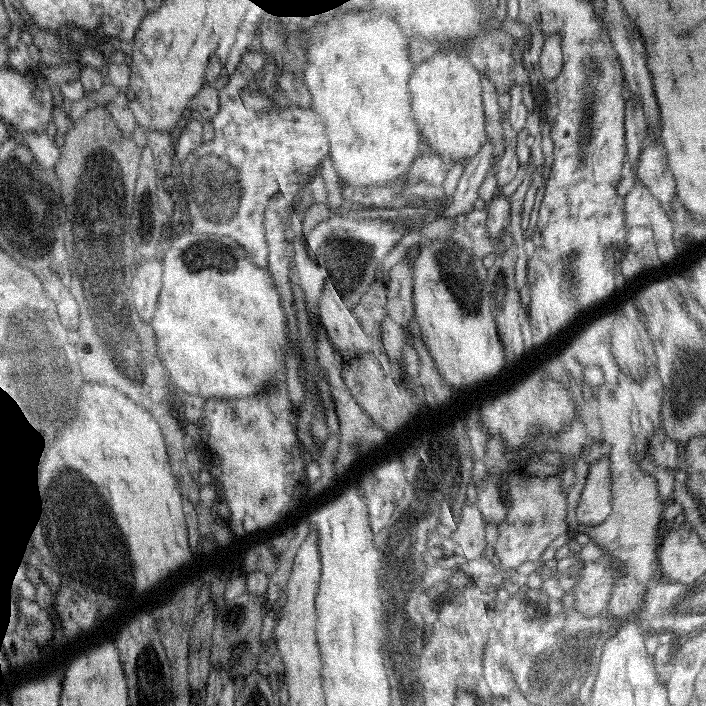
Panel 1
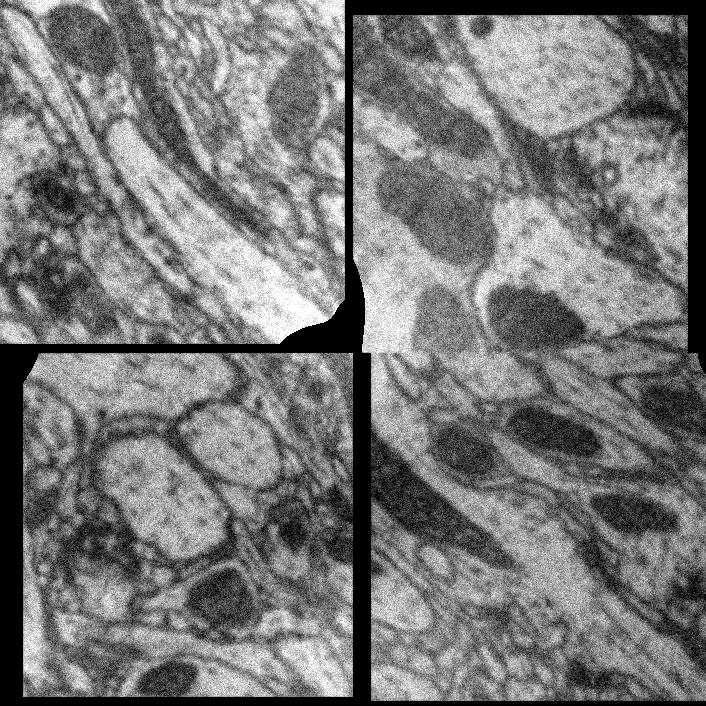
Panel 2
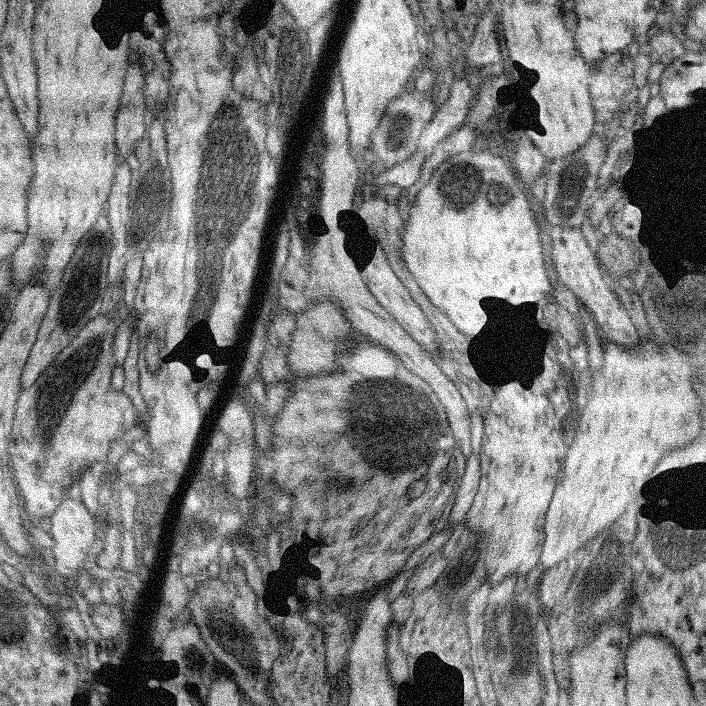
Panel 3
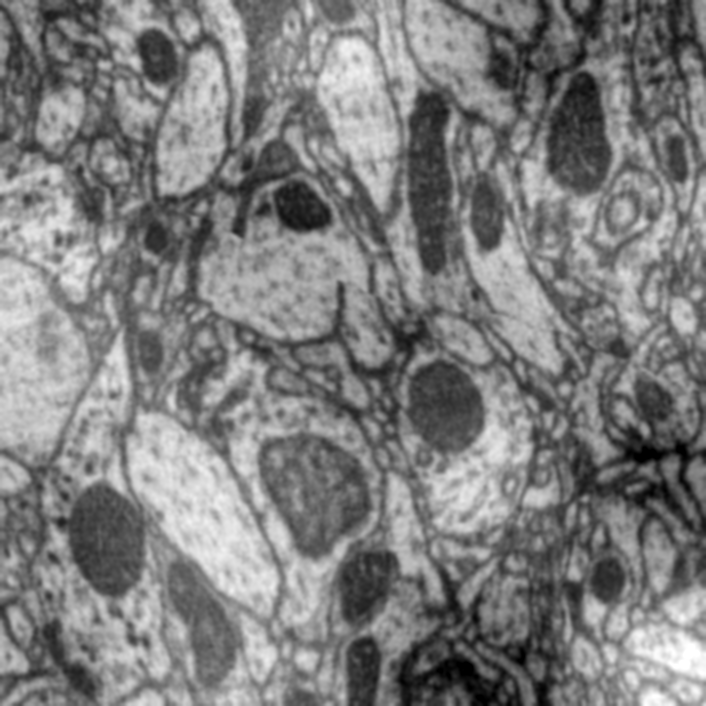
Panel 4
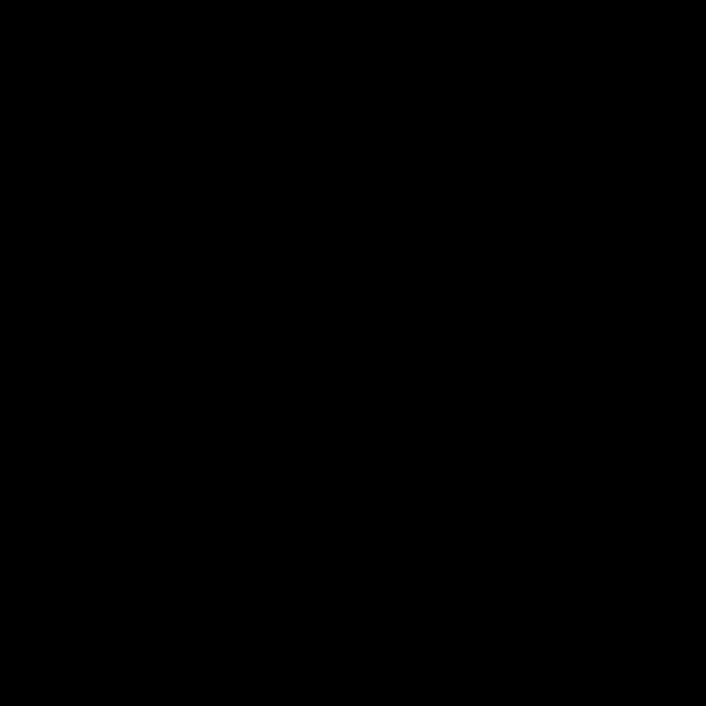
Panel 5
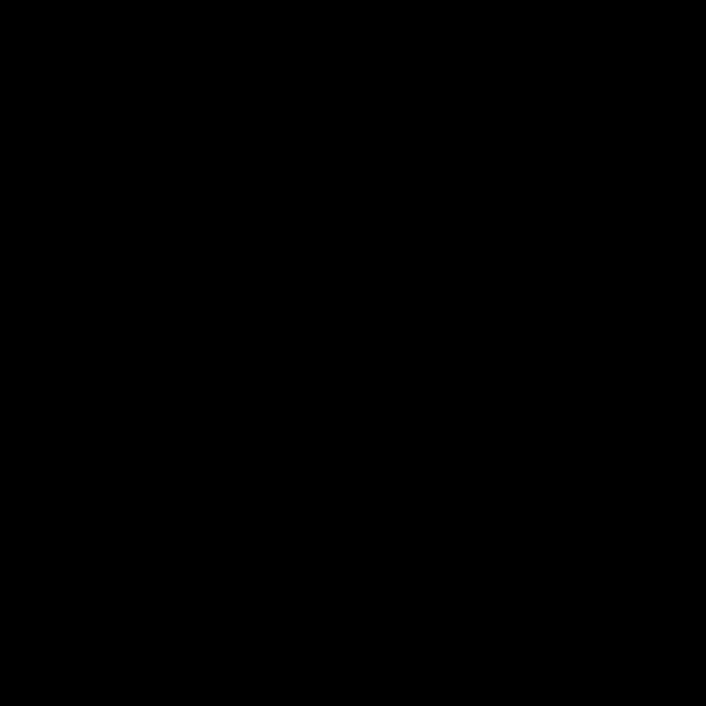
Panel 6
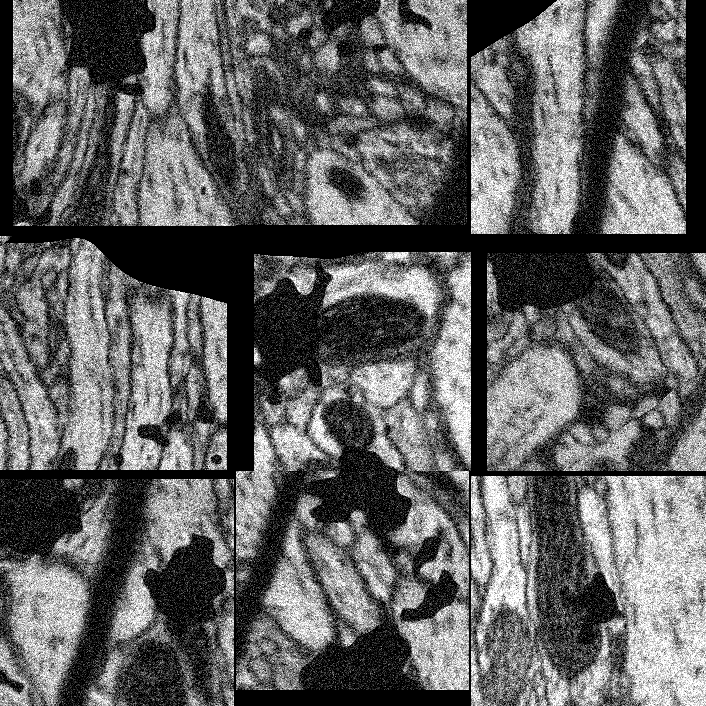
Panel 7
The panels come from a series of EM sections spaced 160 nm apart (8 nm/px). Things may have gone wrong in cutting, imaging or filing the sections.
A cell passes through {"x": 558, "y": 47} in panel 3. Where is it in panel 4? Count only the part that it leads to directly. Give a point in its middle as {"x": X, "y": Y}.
{"x": 191, "y": 142}

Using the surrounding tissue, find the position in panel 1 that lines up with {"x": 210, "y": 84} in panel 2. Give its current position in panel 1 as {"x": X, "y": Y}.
{"x": 465, "y": 588}

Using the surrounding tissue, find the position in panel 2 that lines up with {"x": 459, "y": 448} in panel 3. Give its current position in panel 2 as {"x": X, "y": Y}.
{"x": 69, "y": 101}

